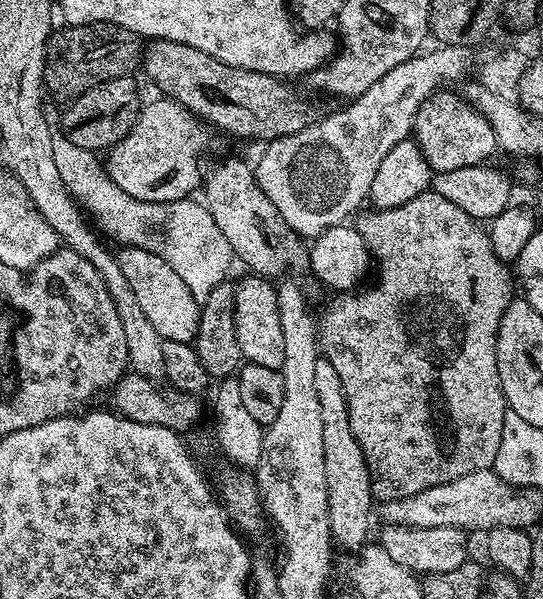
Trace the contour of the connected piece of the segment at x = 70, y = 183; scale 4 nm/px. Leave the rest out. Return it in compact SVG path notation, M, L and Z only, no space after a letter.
M59 130L53 131L51 143L54 164L61 173L62 182L74 200L90 216L94 216L105 237L110 236L123 247L144 247L160 254L201 304L214 287L227 281L226 272L234 263L235 254L203 201L189 197L172 203L135 200L110 180L103 161L97 159L95 151L71 143Z

